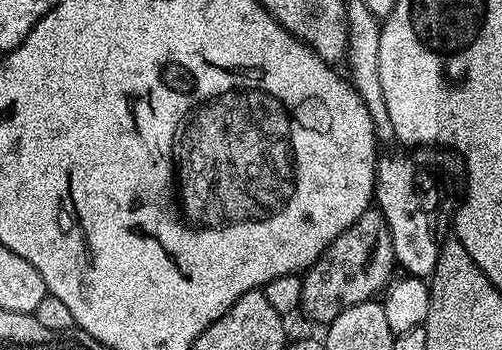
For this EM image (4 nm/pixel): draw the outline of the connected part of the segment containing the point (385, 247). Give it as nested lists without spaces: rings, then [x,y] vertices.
[[[371,206],[304,273],[300,311],[320,326],[328,326],[343,310],[374,299],[390,283],[393,268],[393,243],[387,218],[376,206]]]

